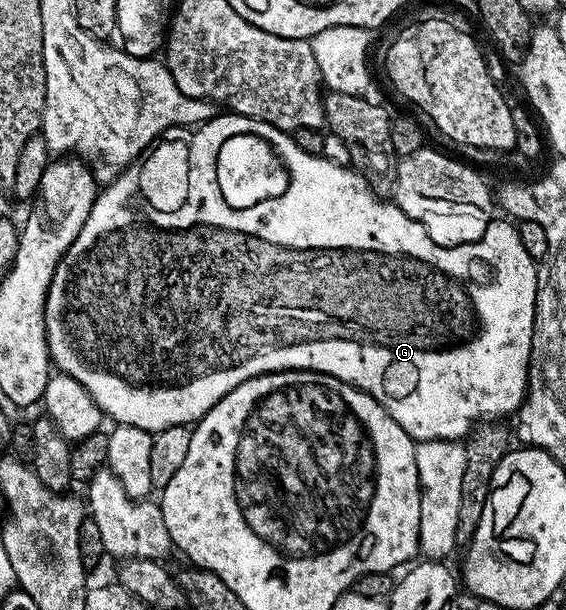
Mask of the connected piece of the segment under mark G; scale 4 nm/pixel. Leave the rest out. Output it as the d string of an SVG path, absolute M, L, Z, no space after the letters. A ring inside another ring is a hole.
M219 113L214 119L207 120L206 123L194 127L170 127L169 130L163 132L147 148L142 157L129 164L113 182L106 184L96 194L93 209L89 213L85 225L81 225L81 233L77 233L77 241L73 241L73 245L69 245L69 249L61 257L61 261L53 273L45 301L47 352L51 355L52 364L62 374L76 379L87 390L89 397L93 397L93 401L108 420L115 419L113 421L116 424L136 426L137 429L152 433L164 431L170 427L185 427L198 423L205 413L209 413L209 409L213 409L213 405L217 405L217 401L221 401L221 397L225 397L230 391L237 389L237 385L241 385L258 375L267 375L271 371L320 371L326 375L337 377L341 381L361 389L366 395L372 395L387 410L389 417L393 417L393 421L397 421L397 425L401 425L401 429L405 429L405 433L409 433L416 441L429 439L459 441L480 421L495 421L500 417L505 417L501 415L514 416L523 406L527 393L527 362L531 356L531 342L535 328L535 294L539 288L536 260L531 259L529 253L525 253L525 245L521 245L521 237L516 224L511 221L506 221L507 223L491 221L482 228L481 234L483 236L476 243L459 243L456 247L442 247L441 244L431 240L433 235L428 228L409 218L394 201L387 200L386 203L385 200L379 199L383 197L372 191L370 183L358 171L341 163L330 163L328 159L323 158L322 154L310 155L309 152L302 151L298 146L302 147L288 132L278 131L273 125L234 113ZM266 151L272 151L279 159L266 159L263 156Z

